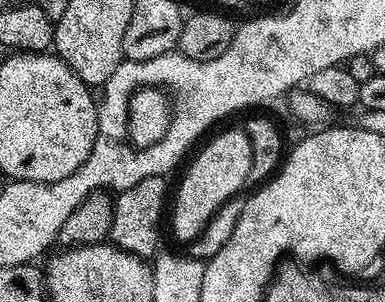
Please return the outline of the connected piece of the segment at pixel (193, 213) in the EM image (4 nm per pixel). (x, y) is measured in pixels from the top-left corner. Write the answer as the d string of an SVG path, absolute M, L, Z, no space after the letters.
M243 129L224 131L216 135L196 155L196 160L188 167L180 188L175 188L176 204L171 204L172 231L188 243L200 235L200 230L216 215L216 210L227 199L232 199L248 183L250 173L250 141Z

